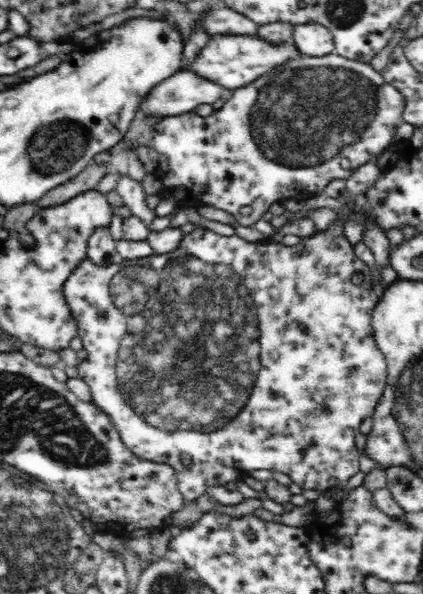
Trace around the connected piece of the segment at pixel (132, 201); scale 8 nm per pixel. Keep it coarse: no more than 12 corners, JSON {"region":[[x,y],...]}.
{"region":[[119,174],[115,190],[146,226],[156,218],[140,182]]}

